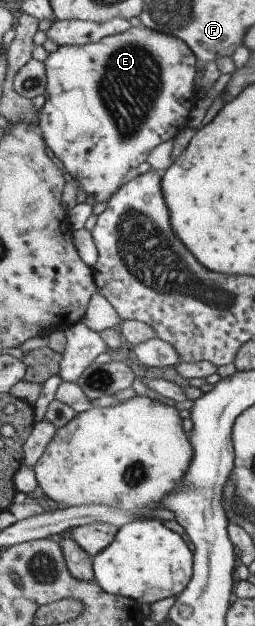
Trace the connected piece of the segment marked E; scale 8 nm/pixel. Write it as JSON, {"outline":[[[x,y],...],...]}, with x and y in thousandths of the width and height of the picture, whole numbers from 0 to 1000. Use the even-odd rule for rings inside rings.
{"outline":[[[518,43],[506,50],[494,50],[490,53],[451,54],[439,58],[408,59],[392,67],[365,67],[361,70],[337,70],[329,73],[306,73],[306,72],[275,72],[275,73],[235,73],[235,77],[208,85],[192,85],[188,96],[176,99],[176,110],[184,112],[184,145],[176,150],[180,161],[176,168],[169,171],[169,176],[161,177],[161,187],[157,187],[157,212],[169,216],[169,222],[176,224],[176,228],[184,230],[184,235],[196,236],[196,240],[212,244],[216,251],[227,251],[235,254],[235,259],[251,264],[259,273],[282,280],[286,286],[294,286],[302,291],[318,294],[322,302],[337,305],[345,310],[361,310],[373,313],[369,327],[376,324],[392,324],[392,321],[427,321],[431,316],[447,315],[455,308],[475,302],[478,299],[478,286],[518,273],[518,270],[541,267],[541,264],[557,264],[557,260],[576,259],[584,254],[592,243],[600,240],[612,240],[612,235],[624,235],[635,228],[682,224],[690,216],[733,204],[741,192],[749,192],[749,184],[765,173],[780,169],[784,157],[773,152],[773,142],[761,139],[769,136],[769,120],[776,118],[784,97],[769,93],[769,88],[761,83],[753,83],[753,78],[706,62],[694,62],[686,58],[659,58],[655,54],[643,54],[639,51],[620,51],[584,45],[561,43]]]}

